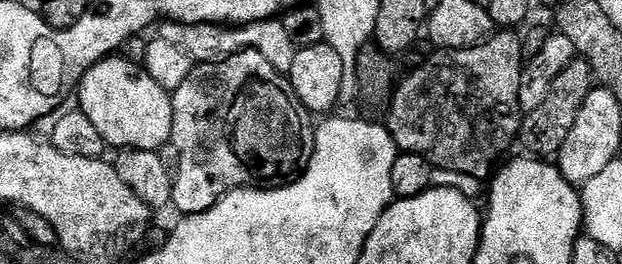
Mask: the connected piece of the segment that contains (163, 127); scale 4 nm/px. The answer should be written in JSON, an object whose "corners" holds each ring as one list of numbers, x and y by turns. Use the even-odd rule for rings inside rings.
{"corners":[[109,56,92,66,84,74,84,81,78,87,78,97,82,113,90,116,90,124,98,128,102,140,109,147,117,146,117,151,127,152,130,150,154,150,159,152,163,146,172,141,172,96,169,91,162,88,144,71,139,61,131,62,121,56]]}

